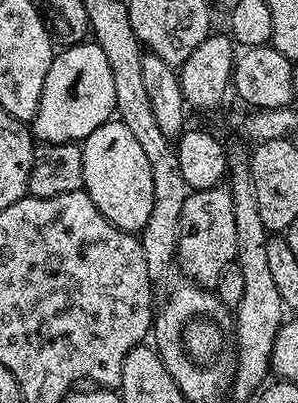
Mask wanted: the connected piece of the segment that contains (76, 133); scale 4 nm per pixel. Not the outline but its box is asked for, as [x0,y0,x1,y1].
[32,43,116,143]

